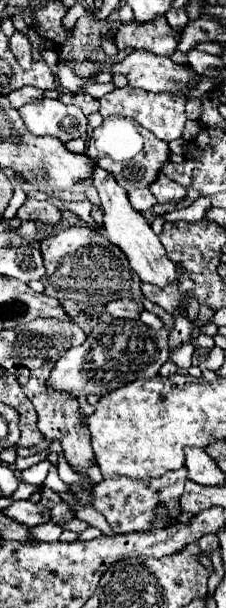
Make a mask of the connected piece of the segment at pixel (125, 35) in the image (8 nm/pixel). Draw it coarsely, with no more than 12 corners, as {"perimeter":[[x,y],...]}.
{"perimeter":[[165,18],[121,24],[113,36],[119,50],[171,56],[179,44]]}

